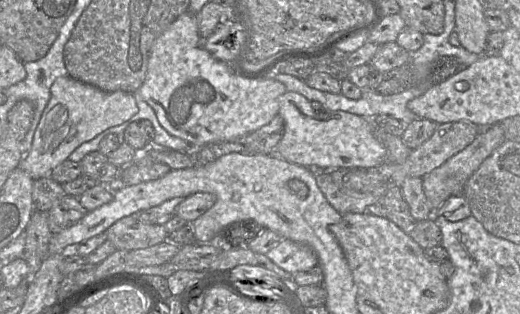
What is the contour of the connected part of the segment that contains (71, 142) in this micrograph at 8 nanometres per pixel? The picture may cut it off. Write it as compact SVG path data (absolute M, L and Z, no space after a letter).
M60 76L51 86L51 97L35 131L29 152L19 168L34 181L51 175L52 170L68 159L82 143L95 138L108 128L120 125L138 112L133 93L107 92L70 76Z

